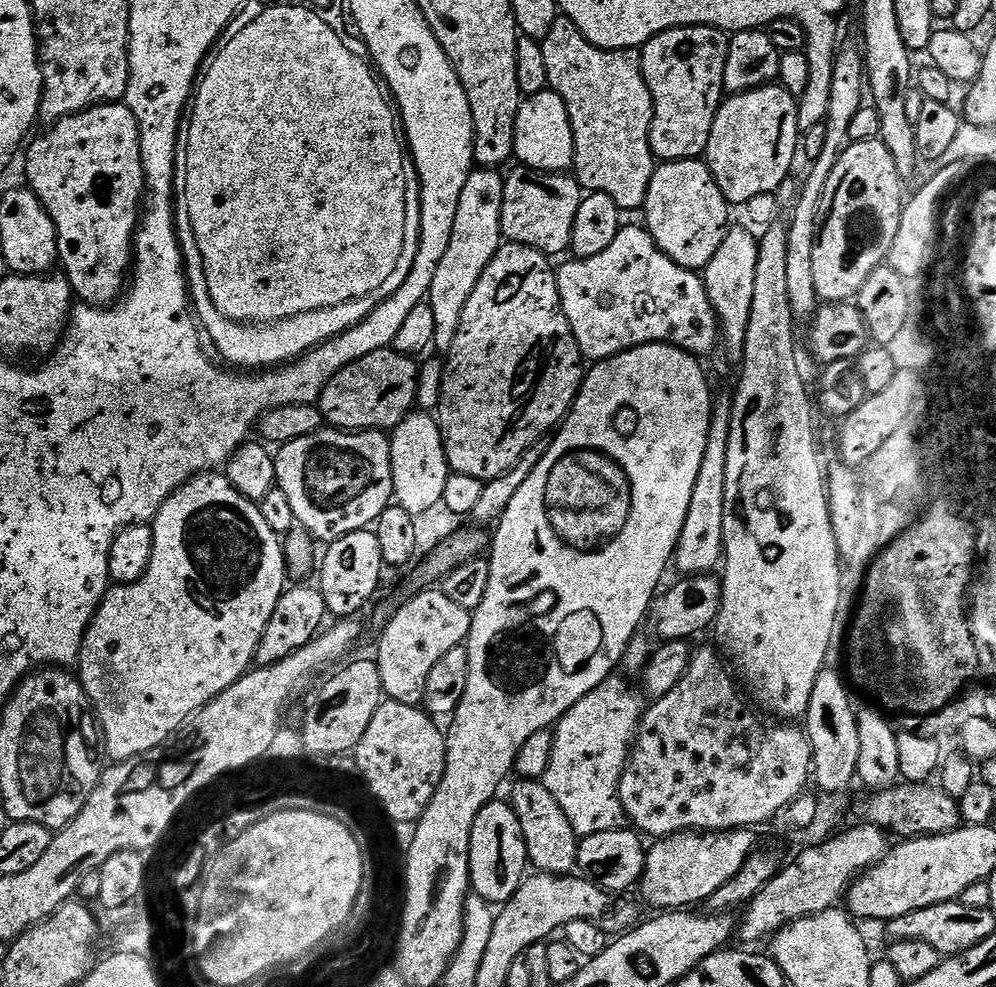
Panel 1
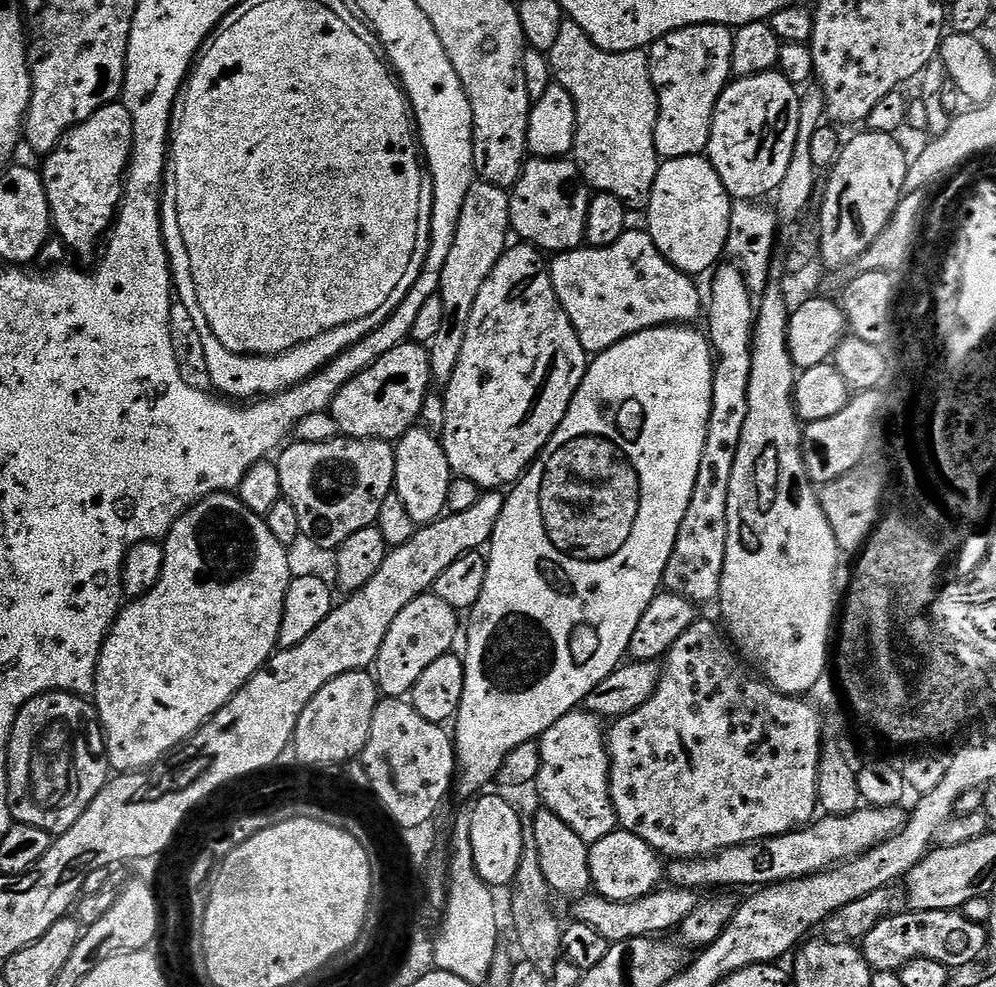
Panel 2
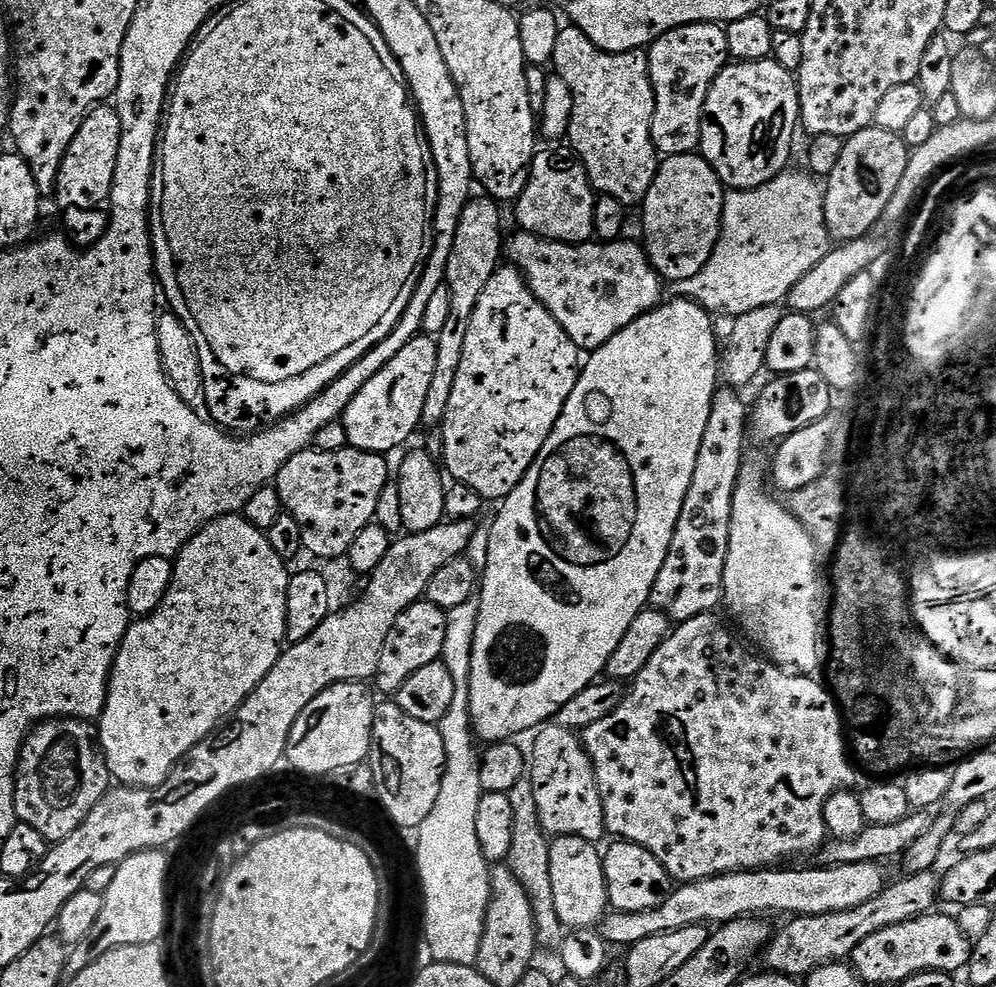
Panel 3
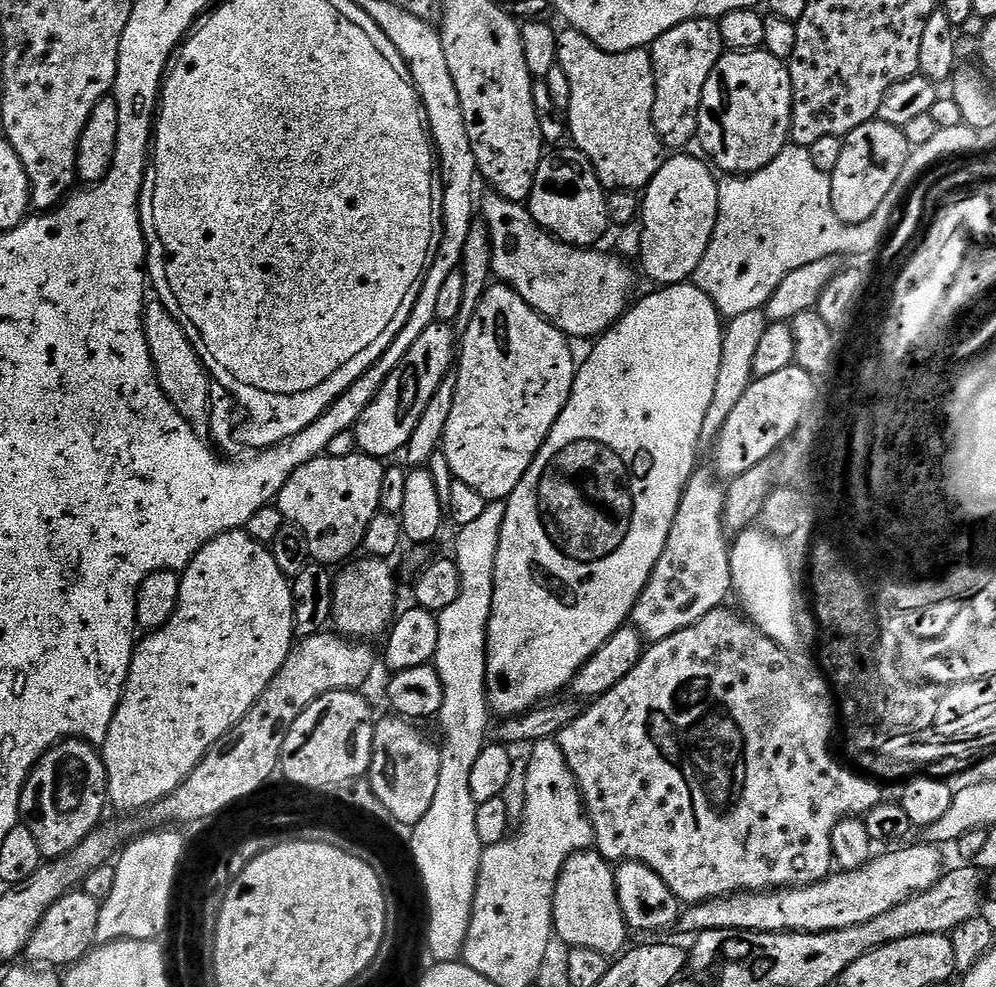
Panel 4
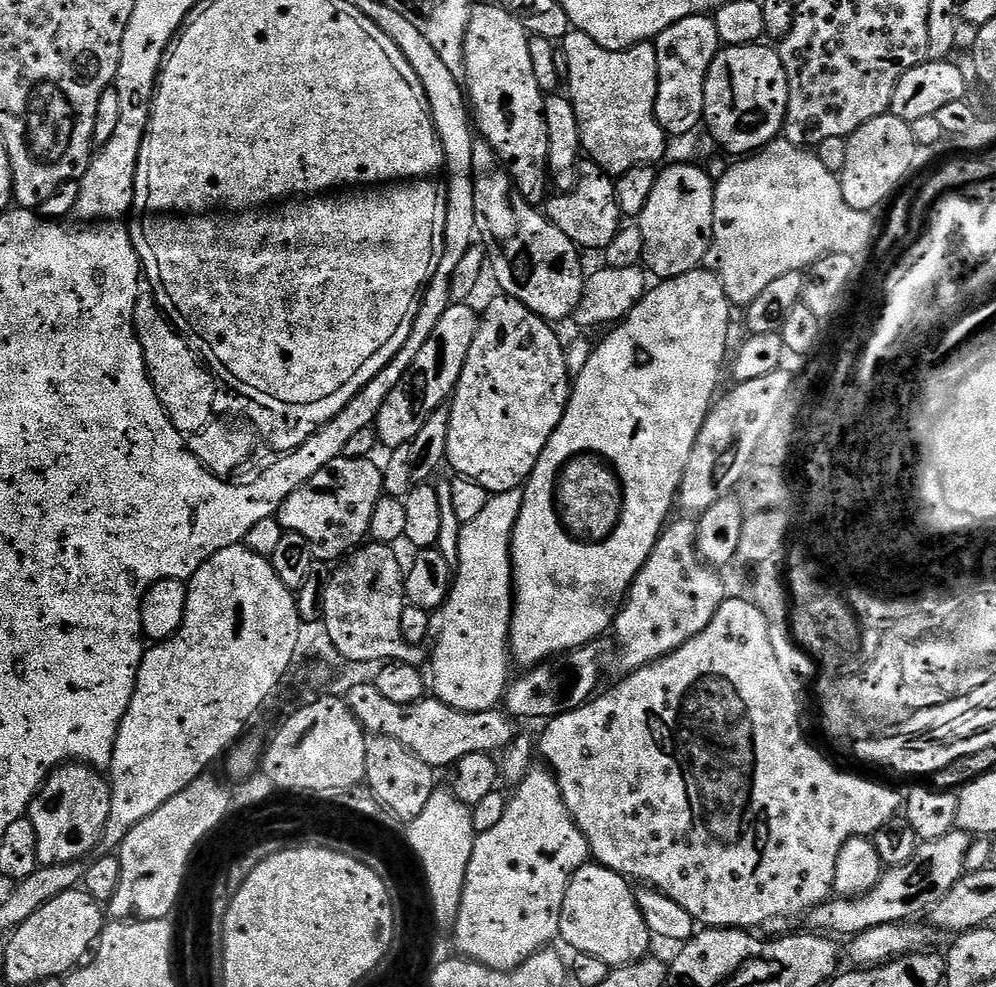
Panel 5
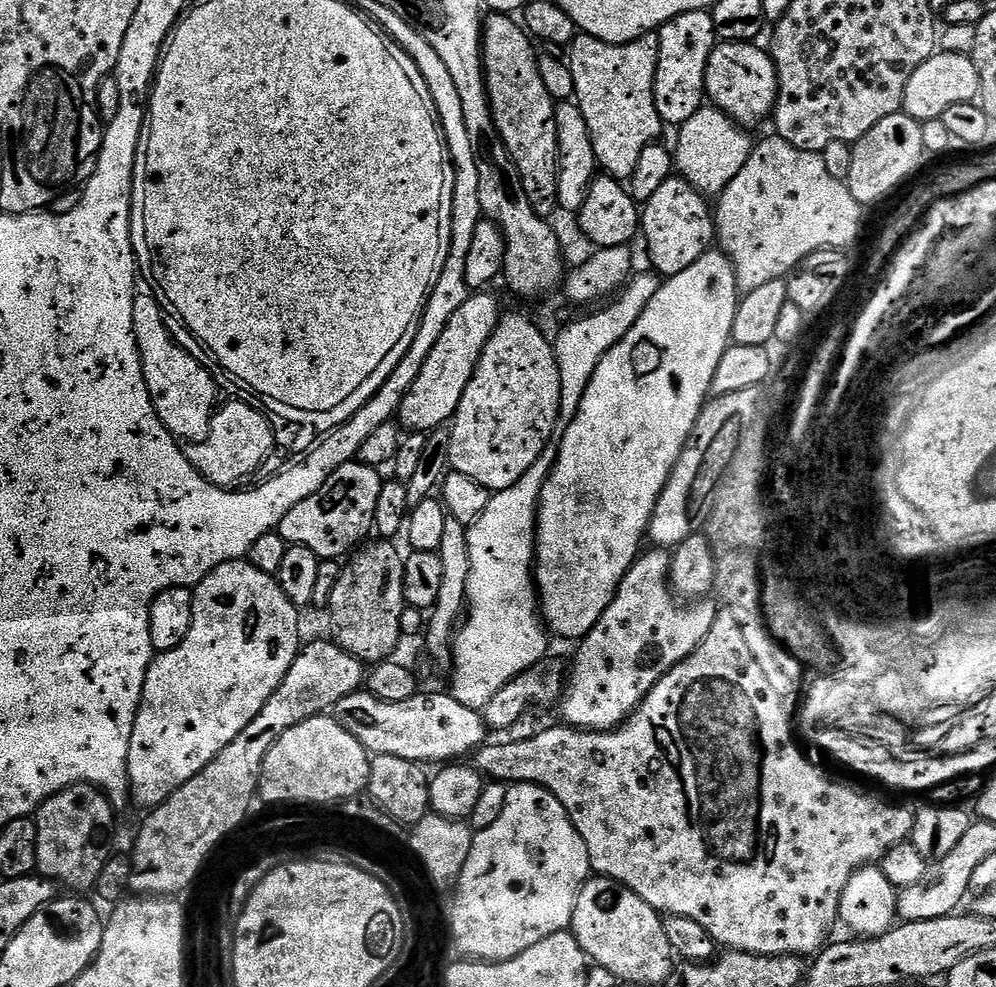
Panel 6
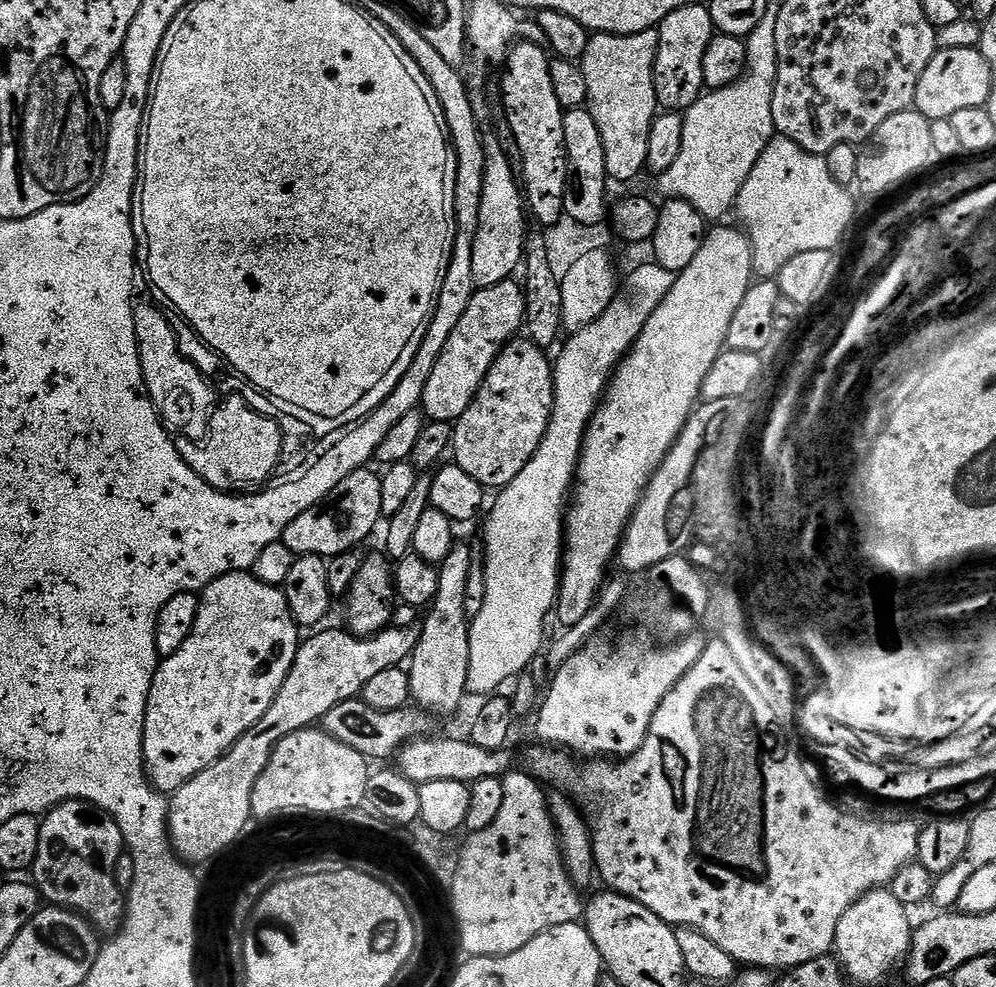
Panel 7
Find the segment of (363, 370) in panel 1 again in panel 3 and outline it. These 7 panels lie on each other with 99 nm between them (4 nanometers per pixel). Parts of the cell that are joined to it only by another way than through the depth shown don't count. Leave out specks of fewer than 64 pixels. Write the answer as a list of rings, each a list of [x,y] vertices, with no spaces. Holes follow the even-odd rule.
[[[428,334],[415,336],[406,346],[402,346],[402,350],[398,350],[398,354],[394,354],[394,358],[390,358],[390,362],[386,362],[386,366],[382,366],[382,370],[378,370],[378,374],[374,374],[374,378],[370,378],[370,382],[366,382],[362,390],[358,390],[354,402],[346,406],[342,423],[348,434],[349,445],[363,452],[381,454],[389,454],[395,448],[402,447],[415,434],[416,427],[421,427],[426,394],[430,394],[430,382],[434,382],[434,370],[438,370],[439,357],[439,343]]]

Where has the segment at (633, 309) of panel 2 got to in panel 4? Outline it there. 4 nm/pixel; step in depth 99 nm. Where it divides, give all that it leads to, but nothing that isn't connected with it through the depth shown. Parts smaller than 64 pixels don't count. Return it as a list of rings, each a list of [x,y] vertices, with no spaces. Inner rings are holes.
[[[489,194],[482,200],[482,220],[487,224],[488,237],[492,240],[492,271],[495,279],[515,290],[532,309],[549,320],[565,336],[599,338],[620,321],[633,303],[632,272],[620,261],[623,259],[619,255],[607,256],[604,252],[596,252],[600,250],[577,248],[557,240],[551,232],[534,222],[524,204],[515,204],[495,194]]]

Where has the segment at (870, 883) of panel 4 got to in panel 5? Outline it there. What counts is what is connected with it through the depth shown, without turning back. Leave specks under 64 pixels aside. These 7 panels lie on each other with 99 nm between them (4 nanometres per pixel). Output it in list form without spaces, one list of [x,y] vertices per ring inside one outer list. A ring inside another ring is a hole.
[[[953,830],[947,832],[942,838],[937,840],[923,841],[913,851],[912,859],[904,864],[898,864],[889,867],[887,871],[880,877],[879,883],[876,884],[874,890],[870,890],[865,896],[853,896],[851,898],[829,898],[823,904],[818,905],[814,911],[810,913],[810,921],[812,920],[813,929],[828,930],[824,928],[833,928],[836,932],[841,932],[844,938],[851,938],[870,930],[874,926],[882,926],[883,924],[899,924],[901,922],[911,921],[913,918],[920,918],[923,914],[931,913],[932,907],[938,902],[942,902],[942,898],[946,898],[946,894],[950,894],[950,890],[954,890],[954,886],[964,875],[966,875],[964,867],[966,866],[966,852],[970,850],[973,837],[967,832]]]

